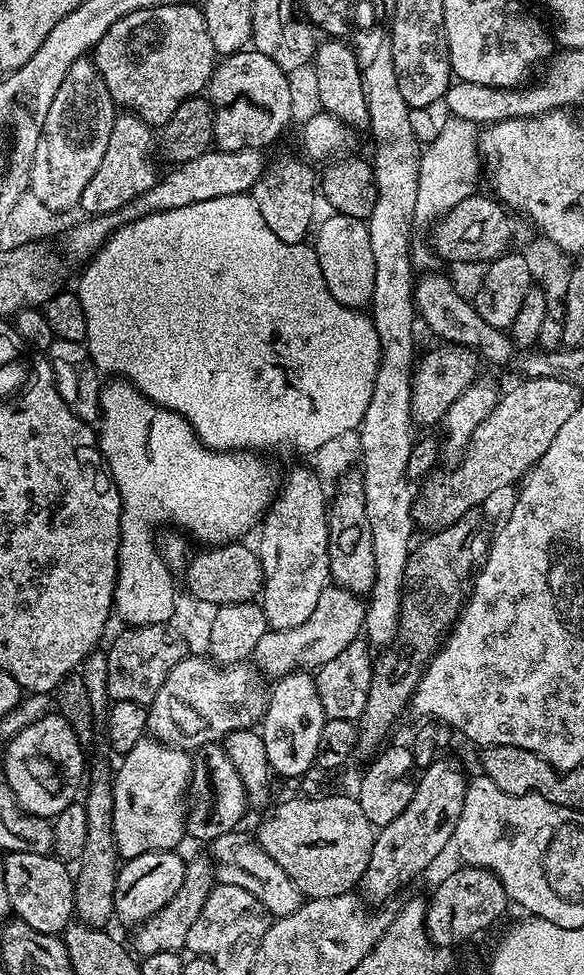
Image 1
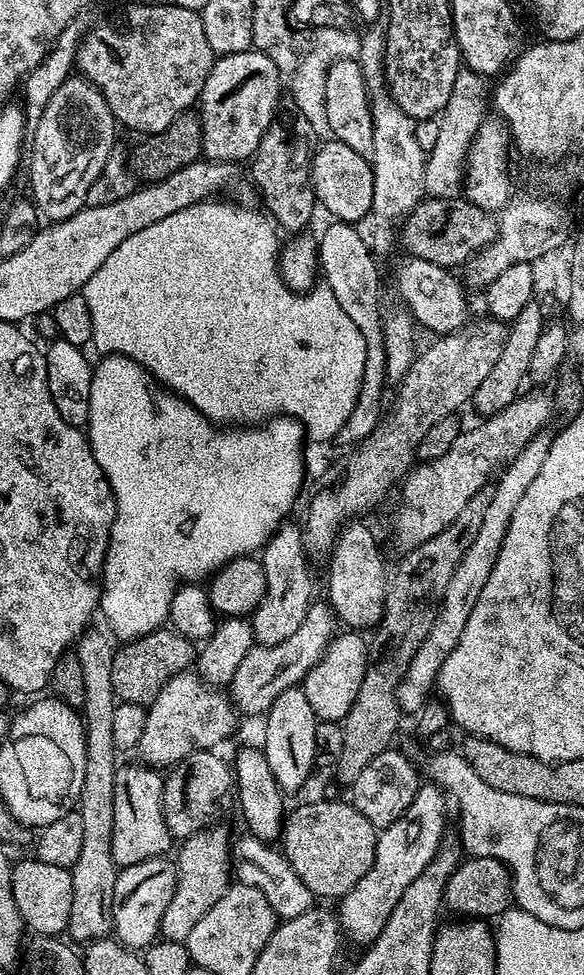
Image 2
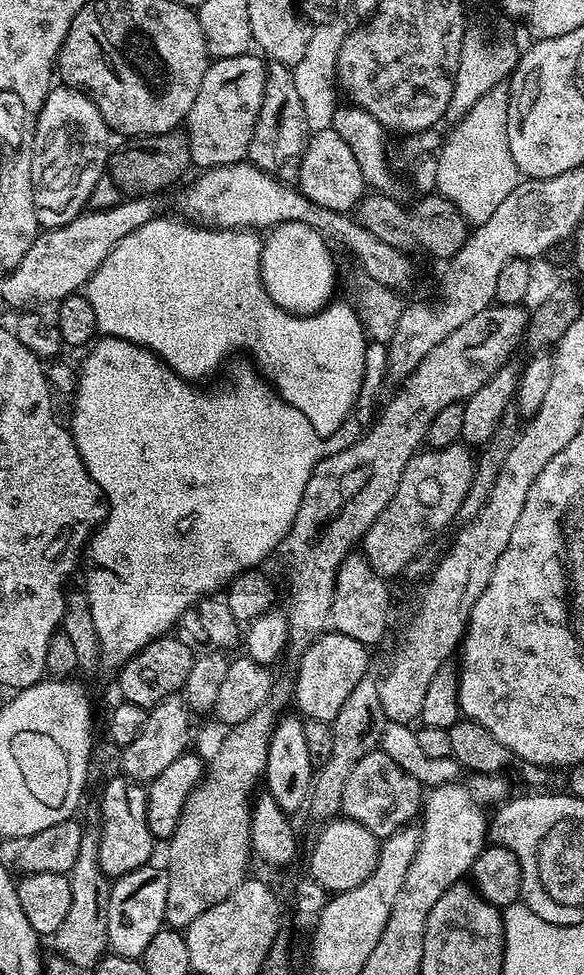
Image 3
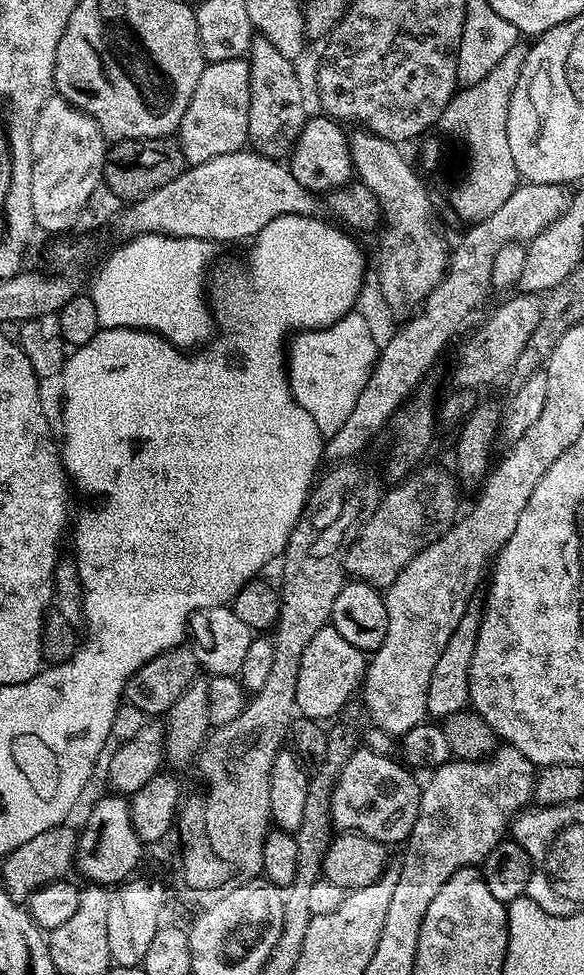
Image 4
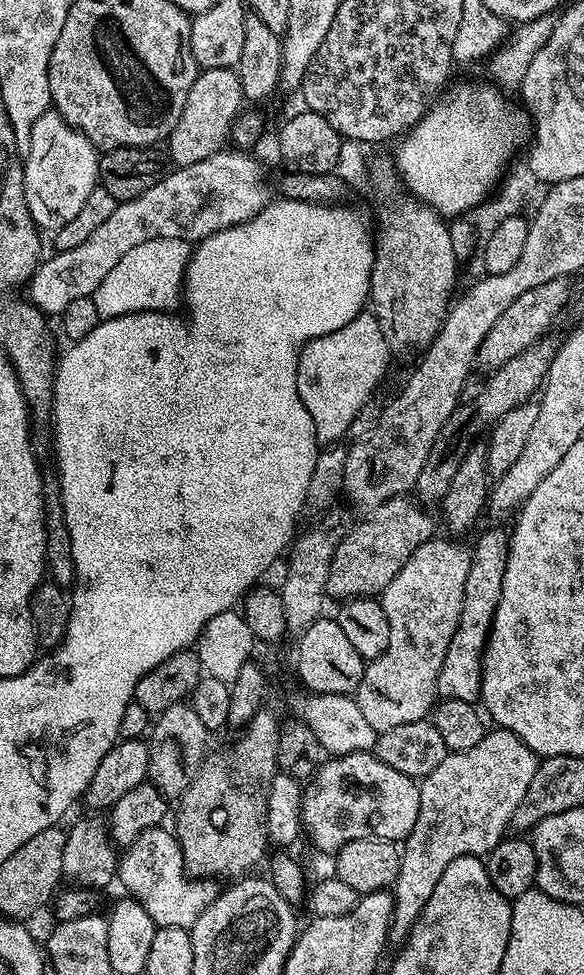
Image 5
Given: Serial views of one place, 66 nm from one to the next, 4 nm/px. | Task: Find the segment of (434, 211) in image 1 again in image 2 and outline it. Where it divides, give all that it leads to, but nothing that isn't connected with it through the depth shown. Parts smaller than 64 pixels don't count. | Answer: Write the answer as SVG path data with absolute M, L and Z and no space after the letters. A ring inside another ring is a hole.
M462 70L454 82L454 90L438 117L440 125L436 128L436 137L432 140L432 148L430 144L425 162L425 190L429 197L456 198L461 195L464 160L468 156L474 134L478 134L478 126L486 119L484 100L486 104L490 88L484 84L487 84L485 77L467 70Z

